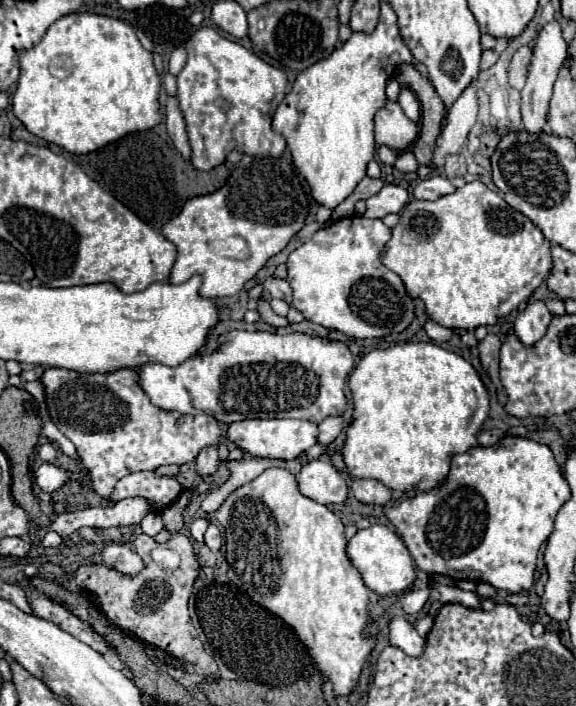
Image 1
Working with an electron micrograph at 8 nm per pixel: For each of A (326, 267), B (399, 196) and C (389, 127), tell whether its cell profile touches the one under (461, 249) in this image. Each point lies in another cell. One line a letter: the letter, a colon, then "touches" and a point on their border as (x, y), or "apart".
A: touches (391, 269)
B: touches (403, 207)
C: apart

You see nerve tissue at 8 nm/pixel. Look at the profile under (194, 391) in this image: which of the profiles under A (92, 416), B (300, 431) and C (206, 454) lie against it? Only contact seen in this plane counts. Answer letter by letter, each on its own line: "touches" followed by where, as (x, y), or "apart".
A: touches (171, 410)
B: touches (275, 418)
C: apart

